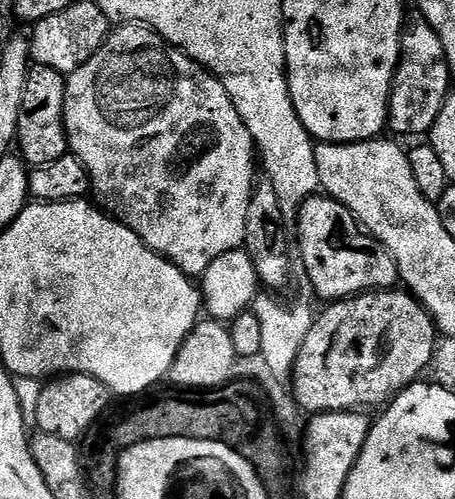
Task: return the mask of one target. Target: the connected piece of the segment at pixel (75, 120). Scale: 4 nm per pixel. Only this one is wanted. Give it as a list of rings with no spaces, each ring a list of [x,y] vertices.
[[[121,24],[114,27],[105,39],[104,50],[94,56],[79,70],[68,73],[65,81],[65,133],[69,139],[69,152],[83,162],[89,175],[89,186],[94,201],[108,215],[123,226],[127,226],[143,241],[150,250],[169,260],[184,276],[200,278],[204,276],[207,266],[228,252],[238,251],[245,243],[247,234],[247,212],[255,187],[253,175],[258,175],[259,164],[255,159],[253,139],[239,118],[239,110],[231,102],[227,90],[209,71],[197,64],[185,52],[173,48],[160,34],[143,24]]]

